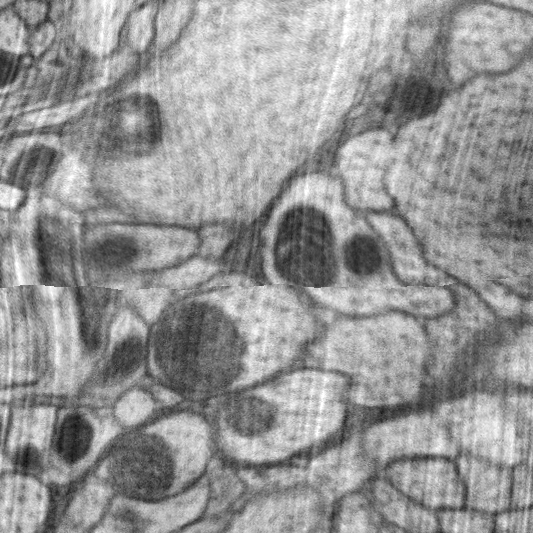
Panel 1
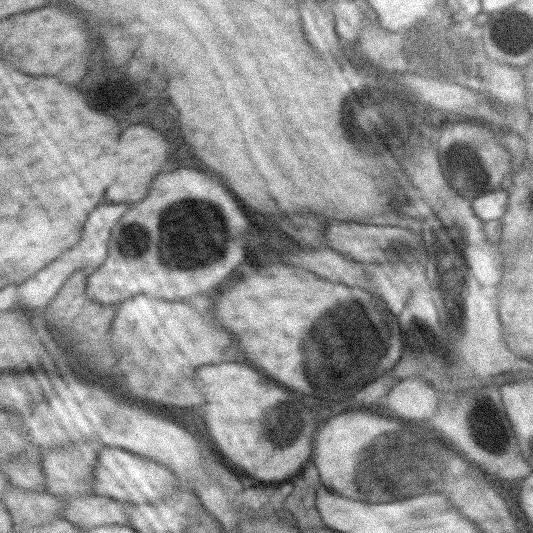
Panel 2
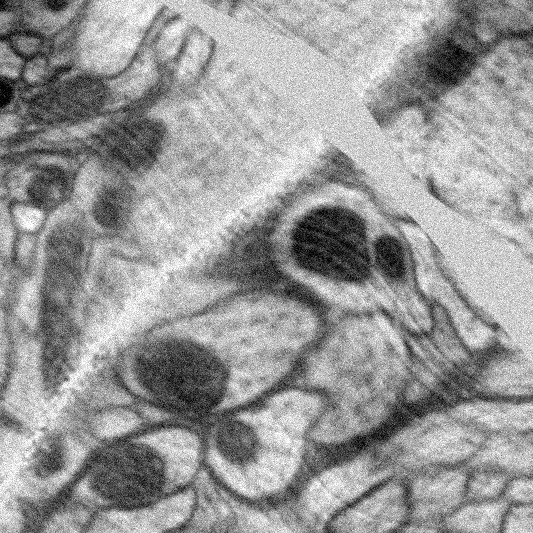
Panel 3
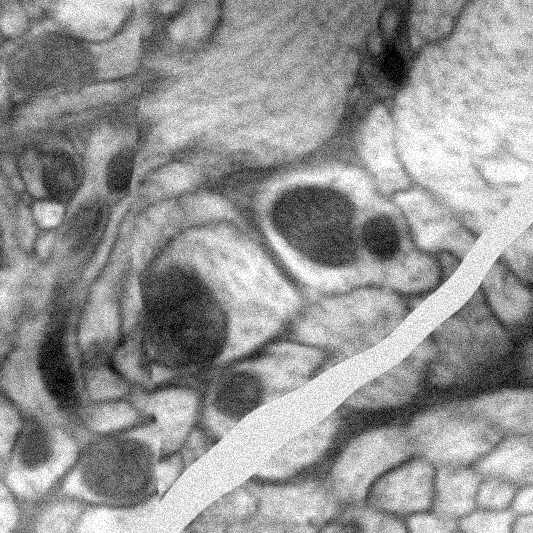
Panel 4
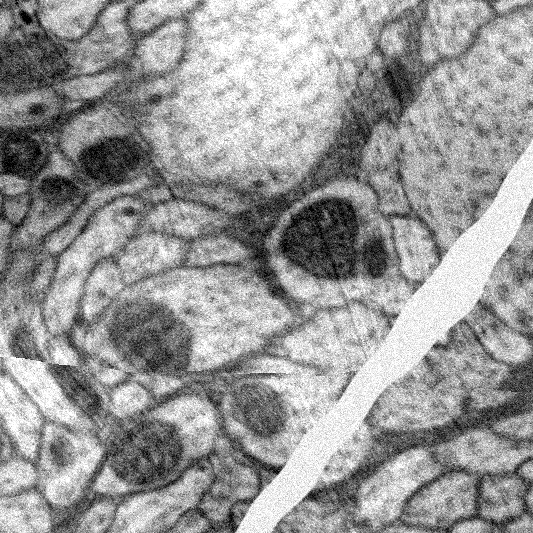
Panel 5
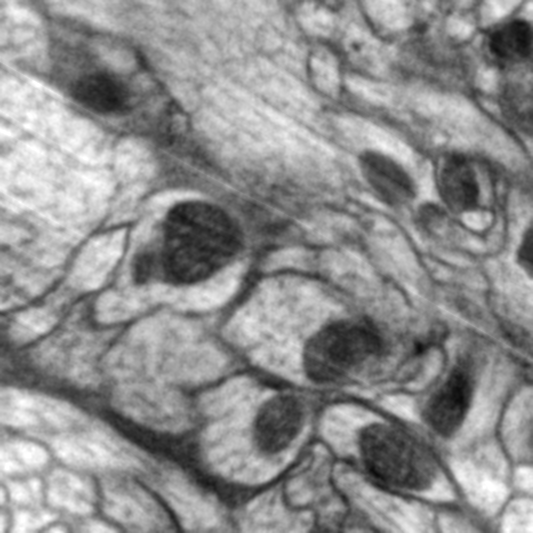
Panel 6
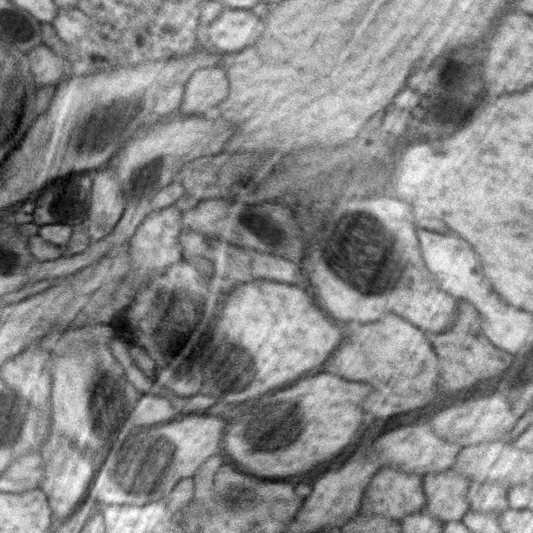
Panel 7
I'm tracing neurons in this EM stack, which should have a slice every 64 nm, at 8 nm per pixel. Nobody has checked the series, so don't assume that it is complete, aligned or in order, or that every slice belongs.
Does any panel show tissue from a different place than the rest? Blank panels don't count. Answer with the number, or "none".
none

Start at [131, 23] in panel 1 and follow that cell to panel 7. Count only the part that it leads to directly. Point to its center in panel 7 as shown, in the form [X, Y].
[234, 31]

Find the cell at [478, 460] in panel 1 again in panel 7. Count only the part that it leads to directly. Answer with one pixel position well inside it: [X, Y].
[446, 494]

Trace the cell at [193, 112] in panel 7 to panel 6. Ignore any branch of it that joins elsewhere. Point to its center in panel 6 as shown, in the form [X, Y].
[325, 69]

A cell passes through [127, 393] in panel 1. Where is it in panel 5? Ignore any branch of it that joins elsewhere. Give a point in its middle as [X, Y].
[130, 398]

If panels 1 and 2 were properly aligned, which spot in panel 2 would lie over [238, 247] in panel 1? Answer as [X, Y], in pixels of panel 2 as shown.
[278, 238]

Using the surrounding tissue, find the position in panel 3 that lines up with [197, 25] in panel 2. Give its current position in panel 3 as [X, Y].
[353, 19]

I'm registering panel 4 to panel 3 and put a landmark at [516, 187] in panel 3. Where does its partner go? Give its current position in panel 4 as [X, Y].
[475, 161]

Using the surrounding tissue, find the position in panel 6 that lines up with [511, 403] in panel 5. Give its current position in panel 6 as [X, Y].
[65, 379]

